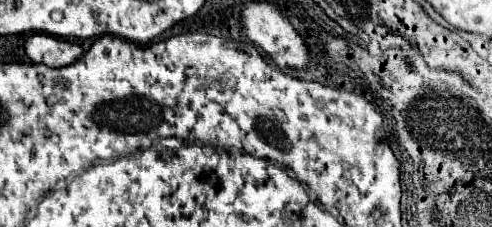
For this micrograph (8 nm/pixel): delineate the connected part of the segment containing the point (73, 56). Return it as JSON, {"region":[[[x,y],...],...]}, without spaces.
{"region":[[[34,33],[24,43],[26,55],[34,63],[44,63],[48,67],[66,67],[82,55],[82,47],[76,41],[52,37],[46,33]]]}

